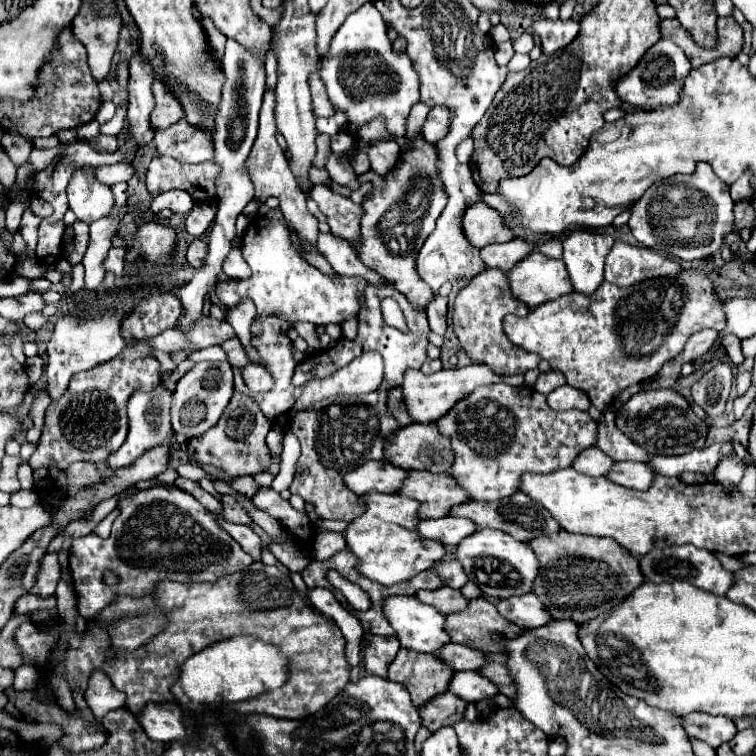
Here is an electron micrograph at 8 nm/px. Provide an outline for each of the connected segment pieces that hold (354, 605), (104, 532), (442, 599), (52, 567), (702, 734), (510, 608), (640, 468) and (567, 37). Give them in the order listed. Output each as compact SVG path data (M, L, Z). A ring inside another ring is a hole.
M329 573L327 579L331 581L333 587L337 587L347 597L347 603L353 610L366 611L368 609L367 593L363 593L355 583L351 583L349 579L341 577L339 573Z
M115 509L115 511L111 511L99 525L97 525L97 529L95 529L95 533L99 535L99 537L109 537L109 533L111 533L111 523L115 521L115 517L119 515L119 509Z
M443 587L435 591L419 591L415 597L427 605L433 605L443 615L459 613L469 605L469 599L465 599L459 589L451 589L451 587Z
M45 553L45 557L39 563L39 575L35 585L31 587L29 593L37 595L37 591L55 591L55 581L61 577L59 571L59 561L57 561L57 553Z
M691 713L683 717L683 727L687 735L697 737L717 749L723 743L729 743L737 735L737 727L731 719L711 717L707 713Z
M533 593L503 599L497 603L497 609L505 619L519 625L521 629L537 629L551 623L551 613Z
M619 461L619 463L615 463L615 467L611 469L611 473L607 477L611 481L623 485L623 487L637 489L637 491L647 491L653 485L655 471L649 469L649 465L639 465L639 463L631 463L631 461Z
M537 19L535 25L533 25L535 33L539 35L541 39L541 47L545 53L553 53L557 49L563 49L565 45L569 45L577 33L579 33L579 23L575 19L567 19L567 21L561 21L561 19Z

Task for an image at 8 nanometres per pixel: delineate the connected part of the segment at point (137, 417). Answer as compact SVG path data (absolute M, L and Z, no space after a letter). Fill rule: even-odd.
M163 385L159 389L155 389L155 393L135 393L135 397L131 397L129 407L127 407L129 409L129 421L131 421L131 431L129 431L123 447L107 459L107 465L111 469L129 467L139 455L143 455L143 451L151 449L153 445L161 443L167 437L167 433L171 431L169 405L171 405L171 393L167 393L167 389L163 389Z

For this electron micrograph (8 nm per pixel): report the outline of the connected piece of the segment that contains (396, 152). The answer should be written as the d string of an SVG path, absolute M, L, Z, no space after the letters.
M395 141L387 143L377 143L369 147L369 159L371 159L371 169L377 171L379 175L387 175L403 157L403 149Z

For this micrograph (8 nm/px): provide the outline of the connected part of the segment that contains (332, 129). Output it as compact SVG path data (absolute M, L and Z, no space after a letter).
M335 113L333 117L327 117L327 119L317 119L317 131L319 133L325 133L325 135L335 135L339 131L345 129L345 117L343 113Z

